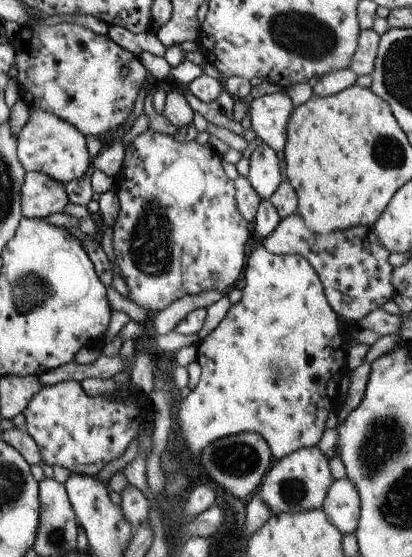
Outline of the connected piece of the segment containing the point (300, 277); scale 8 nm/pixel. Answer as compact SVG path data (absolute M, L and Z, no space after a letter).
M263 246L256 247L248 259L246 259L243 270L242 297L238 303L231 305L222 321L212 329L206 337L201 339L201 342L195 347L196 362L200 364L200 380L196 383L196 387L186 395L184 399L177 398L175 401L174 413L176 414L176 429L180 430L180 437L182 437L183 445L188 453L188 460L197 463L200 457L200 451L206 449L210 443L243 432L258 433L270 447L270 454L273 460L282 459L298 449L308 449L316 446L322 436L324 422L328 417L328 413L335 412L339 401L339 386L340 381L348 373L346 361L346 340L344 339L344 327L341 320L337 318L336 313L332 311L324 289L318 280L318 275L312 269L312 265L302 257L302 255L273 255L264 249Z

